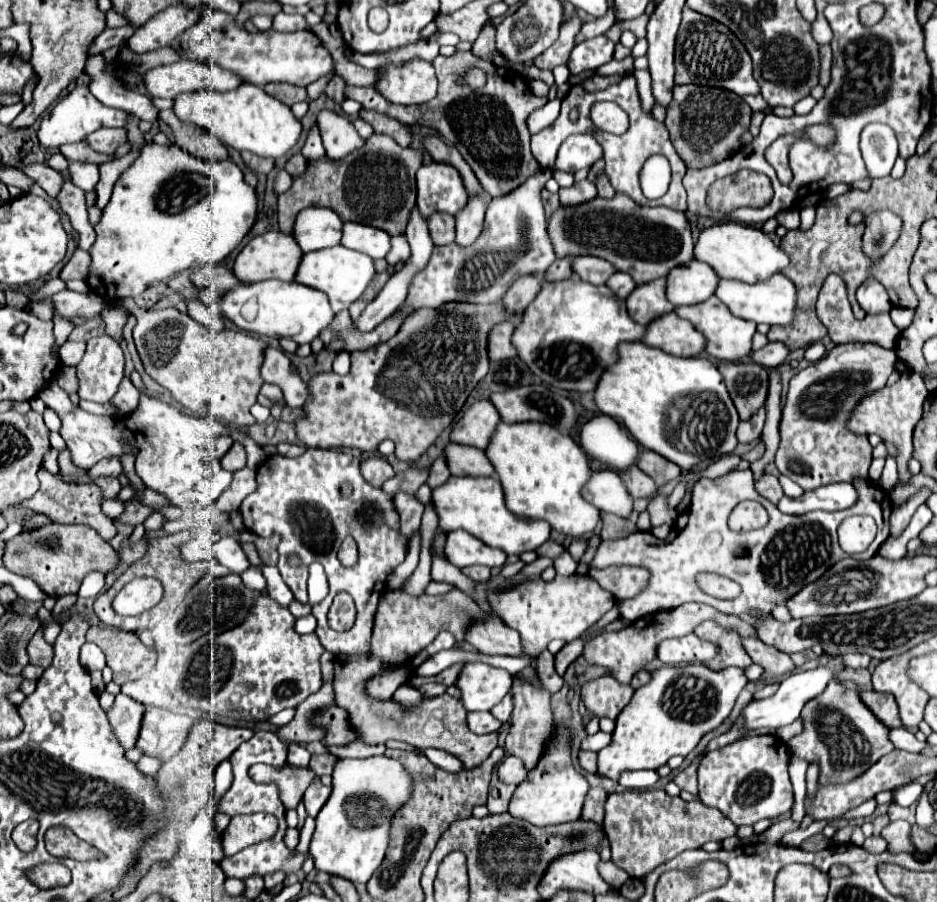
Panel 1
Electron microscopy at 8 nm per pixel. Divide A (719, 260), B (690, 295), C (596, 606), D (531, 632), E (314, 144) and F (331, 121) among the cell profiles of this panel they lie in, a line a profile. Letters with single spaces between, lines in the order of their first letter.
A
B
C D
E
F

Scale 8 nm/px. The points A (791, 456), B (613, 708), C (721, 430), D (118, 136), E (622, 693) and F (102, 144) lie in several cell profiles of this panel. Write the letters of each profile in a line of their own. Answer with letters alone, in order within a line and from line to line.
A
B E
C
D F

